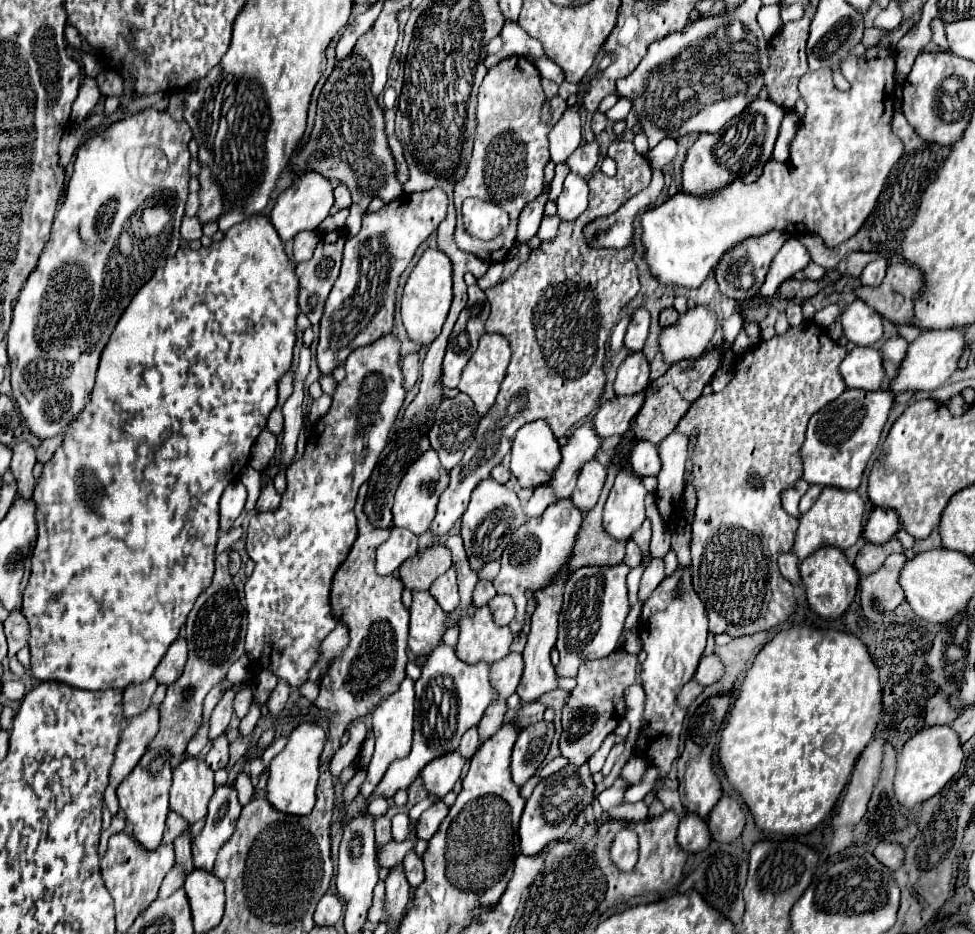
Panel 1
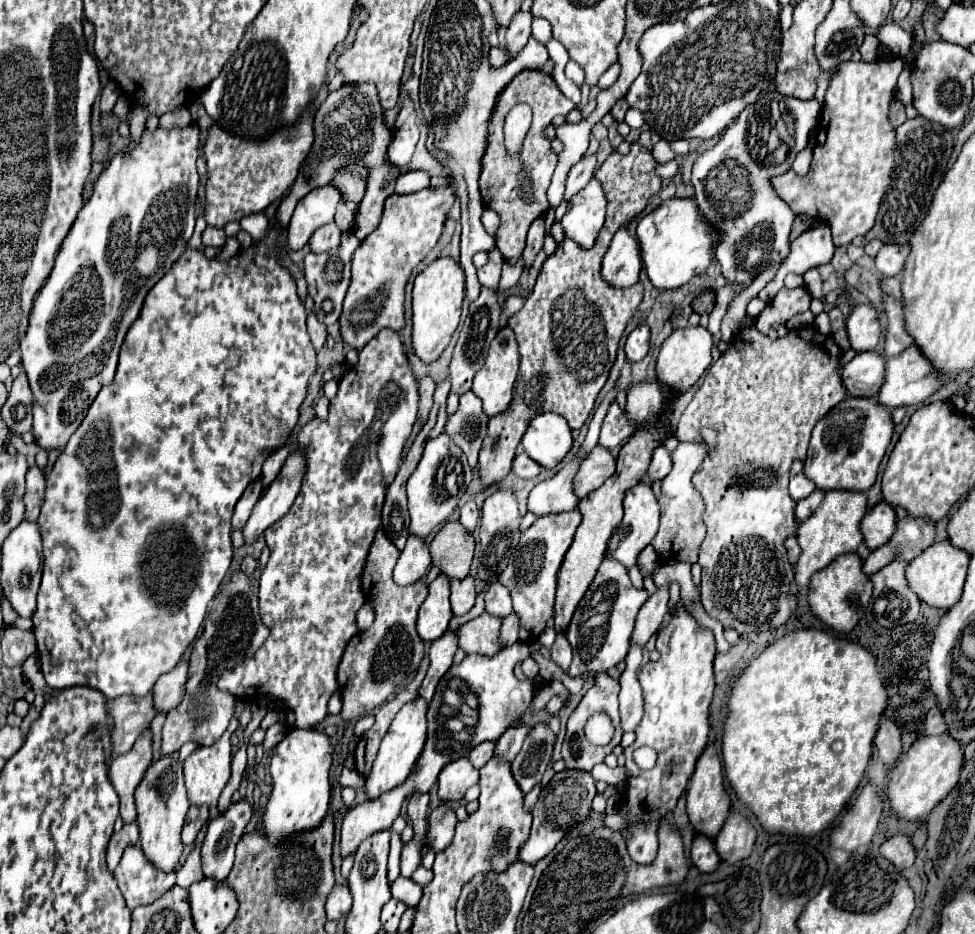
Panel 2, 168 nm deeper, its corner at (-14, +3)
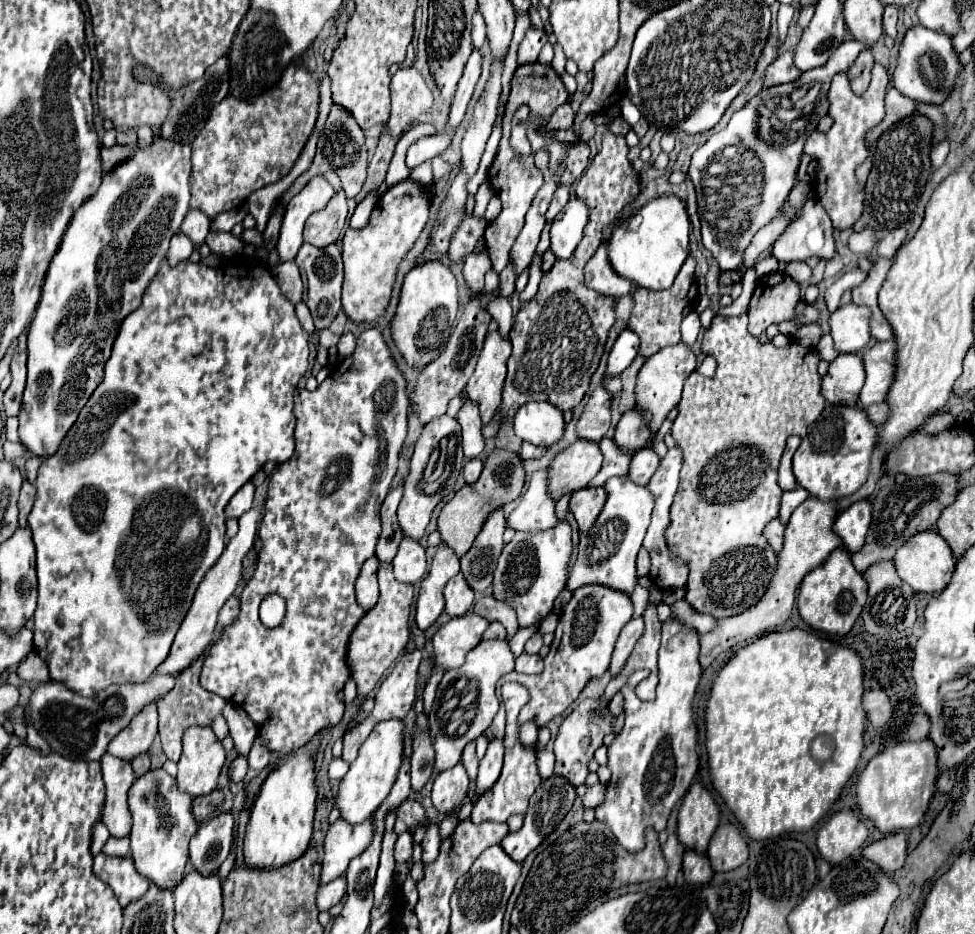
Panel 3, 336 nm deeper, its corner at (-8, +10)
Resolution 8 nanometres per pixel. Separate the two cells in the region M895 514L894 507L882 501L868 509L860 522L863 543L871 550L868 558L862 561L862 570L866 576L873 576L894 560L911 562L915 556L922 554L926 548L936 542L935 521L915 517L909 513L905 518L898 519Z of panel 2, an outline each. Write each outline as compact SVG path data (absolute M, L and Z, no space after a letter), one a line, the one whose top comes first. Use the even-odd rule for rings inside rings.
M885 501L875 504L865 513L859 528L863 543L869 550L877 550L891 538L897 525L898 518L895 514L894 507Z
M907 513L905 518L897 519L895 531L888 542L871 551L868 558L862 561L862 570L871 577L894 560L911 562L935 543L935 538L935 521Z

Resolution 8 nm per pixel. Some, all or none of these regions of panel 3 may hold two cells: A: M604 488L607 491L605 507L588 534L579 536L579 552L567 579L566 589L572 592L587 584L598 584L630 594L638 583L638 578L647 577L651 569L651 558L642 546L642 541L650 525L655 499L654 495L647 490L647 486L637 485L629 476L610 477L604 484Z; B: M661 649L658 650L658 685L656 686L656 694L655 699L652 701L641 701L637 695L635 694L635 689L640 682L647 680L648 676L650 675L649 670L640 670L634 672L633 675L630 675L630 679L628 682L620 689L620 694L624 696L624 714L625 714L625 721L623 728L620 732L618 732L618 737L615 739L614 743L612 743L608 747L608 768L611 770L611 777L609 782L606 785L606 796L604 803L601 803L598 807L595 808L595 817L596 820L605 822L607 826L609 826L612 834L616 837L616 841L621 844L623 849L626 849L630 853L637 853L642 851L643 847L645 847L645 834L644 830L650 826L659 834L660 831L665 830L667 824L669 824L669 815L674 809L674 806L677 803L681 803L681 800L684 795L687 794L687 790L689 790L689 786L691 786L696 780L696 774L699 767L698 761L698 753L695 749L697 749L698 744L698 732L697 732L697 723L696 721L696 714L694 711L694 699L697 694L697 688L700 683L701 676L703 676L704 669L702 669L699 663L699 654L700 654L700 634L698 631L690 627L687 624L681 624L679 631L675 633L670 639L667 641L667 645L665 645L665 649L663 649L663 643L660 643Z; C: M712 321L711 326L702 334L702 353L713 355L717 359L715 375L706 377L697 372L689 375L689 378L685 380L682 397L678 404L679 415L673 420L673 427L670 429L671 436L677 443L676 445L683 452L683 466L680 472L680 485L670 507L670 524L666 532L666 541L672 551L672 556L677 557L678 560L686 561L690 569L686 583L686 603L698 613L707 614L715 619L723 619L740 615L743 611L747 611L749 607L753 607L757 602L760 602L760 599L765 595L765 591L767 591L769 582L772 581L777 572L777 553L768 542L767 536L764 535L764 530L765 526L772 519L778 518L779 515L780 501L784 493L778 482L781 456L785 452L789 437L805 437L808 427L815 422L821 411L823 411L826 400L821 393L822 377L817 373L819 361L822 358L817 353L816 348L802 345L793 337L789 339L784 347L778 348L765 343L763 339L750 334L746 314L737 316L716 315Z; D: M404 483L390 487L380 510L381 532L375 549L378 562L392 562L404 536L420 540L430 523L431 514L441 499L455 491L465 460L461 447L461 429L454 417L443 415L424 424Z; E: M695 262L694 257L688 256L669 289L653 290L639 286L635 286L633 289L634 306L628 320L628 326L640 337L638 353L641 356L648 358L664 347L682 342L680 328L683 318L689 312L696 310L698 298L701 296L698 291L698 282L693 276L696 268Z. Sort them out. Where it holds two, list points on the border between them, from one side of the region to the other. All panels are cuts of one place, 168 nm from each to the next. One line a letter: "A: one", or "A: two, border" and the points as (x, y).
A: two, border (641, 545), (635, 557), (635, 573), (638, 577)
B: one
C: one
D: two, border (404, 483), (396, 510), (397, 522), (404, 535)
E: one

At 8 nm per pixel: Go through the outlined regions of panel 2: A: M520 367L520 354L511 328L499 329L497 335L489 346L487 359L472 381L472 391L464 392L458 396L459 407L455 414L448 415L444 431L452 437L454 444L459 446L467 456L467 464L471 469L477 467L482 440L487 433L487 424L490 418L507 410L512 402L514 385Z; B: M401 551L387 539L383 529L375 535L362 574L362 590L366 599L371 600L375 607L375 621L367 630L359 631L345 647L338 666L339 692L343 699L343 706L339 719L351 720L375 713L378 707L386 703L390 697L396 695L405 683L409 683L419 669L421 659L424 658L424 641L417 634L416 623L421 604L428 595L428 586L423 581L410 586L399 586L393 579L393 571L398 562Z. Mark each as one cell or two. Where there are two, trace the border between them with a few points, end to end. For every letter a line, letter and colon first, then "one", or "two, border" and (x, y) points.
A: two, border (471, 391), (480, 399), (482, 410), (489, 419)
B: one

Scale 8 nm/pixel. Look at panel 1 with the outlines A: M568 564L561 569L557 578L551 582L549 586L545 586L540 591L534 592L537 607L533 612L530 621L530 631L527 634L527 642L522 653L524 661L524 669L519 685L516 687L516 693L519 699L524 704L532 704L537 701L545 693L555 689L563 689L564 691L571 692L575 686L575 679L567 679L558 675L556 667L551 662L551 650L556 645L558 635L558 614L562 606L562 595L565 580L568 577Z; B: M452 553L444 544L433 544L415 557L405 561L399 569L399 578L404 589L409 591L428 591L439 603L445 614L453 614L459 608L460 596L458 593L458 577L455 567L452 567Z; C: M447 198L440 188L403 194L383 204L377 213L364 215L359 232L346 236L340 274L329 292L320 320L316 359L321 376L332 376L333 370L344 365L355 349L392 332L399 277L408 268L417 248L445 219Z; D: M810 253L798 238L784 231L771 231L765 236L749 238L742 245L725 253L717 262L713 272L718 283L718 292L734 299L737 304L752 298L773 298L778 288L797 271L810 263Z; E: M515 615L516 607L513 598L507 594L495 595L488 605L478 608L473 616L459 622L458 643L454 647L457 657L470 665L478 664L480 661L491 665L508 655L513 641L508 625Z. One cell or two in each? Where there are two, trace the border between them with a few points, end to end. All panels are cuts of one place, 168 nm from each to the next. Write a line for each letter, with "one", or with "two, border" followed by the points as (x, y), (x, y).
A: one
B: two, border (451, 565), (439, 576), (428, 589)
C: one
D: two, border (789, 236), (770, 262), (764, 281), (759, 289), (759, 295)
E: two, border (488, 605), (492, 618), (498, 624), (507, 625)

